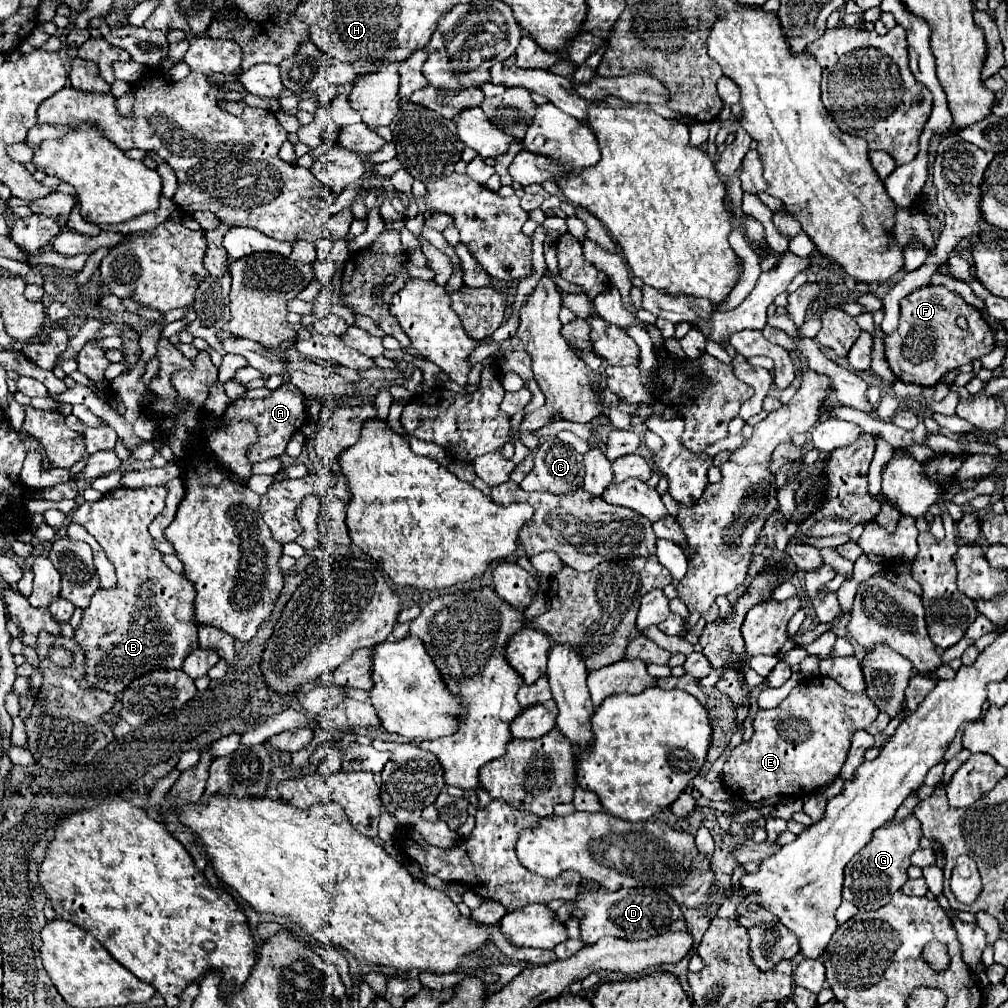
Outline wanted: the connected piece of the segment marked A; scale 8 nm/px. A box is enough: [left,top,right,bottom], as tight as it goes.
[223,385,305,463]

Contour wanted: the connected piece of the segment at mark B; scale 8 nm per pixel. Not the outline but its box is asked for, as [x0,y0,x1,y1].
[71,485,197,695]

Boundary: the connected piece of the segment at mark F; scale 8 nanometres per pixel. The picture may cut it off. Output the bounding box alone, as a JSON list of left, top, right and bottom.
[885,287,993,387]

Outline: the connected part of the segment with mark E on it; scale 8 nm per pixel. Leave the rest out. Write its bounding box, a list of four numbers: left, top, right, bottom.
[723,677,879,801]

